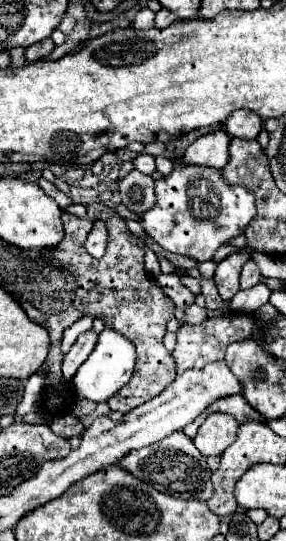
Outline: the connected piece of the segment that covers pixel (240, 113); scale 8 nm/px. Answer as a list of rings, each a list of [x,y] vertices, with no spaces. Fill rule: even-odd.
[[[237,110],[237,112],[229,114],[229,118],[223,122],[223,128],[233,138],[253,140],[261,132],[263,120],[257,114],[253,114],[251,110]]]

